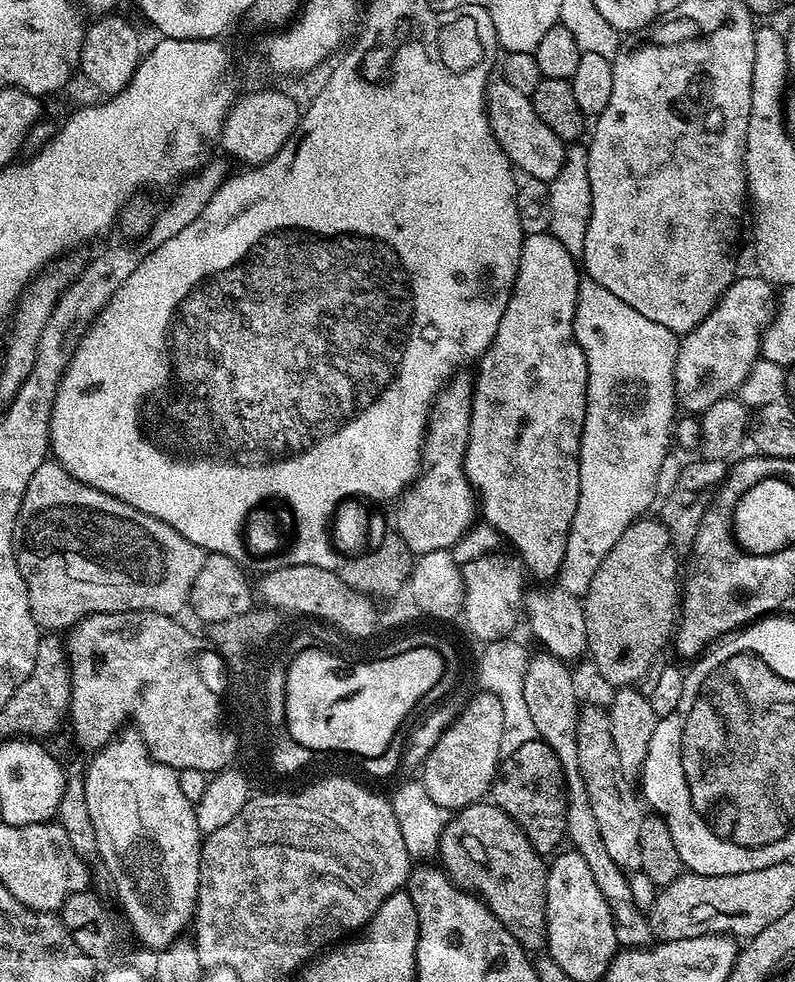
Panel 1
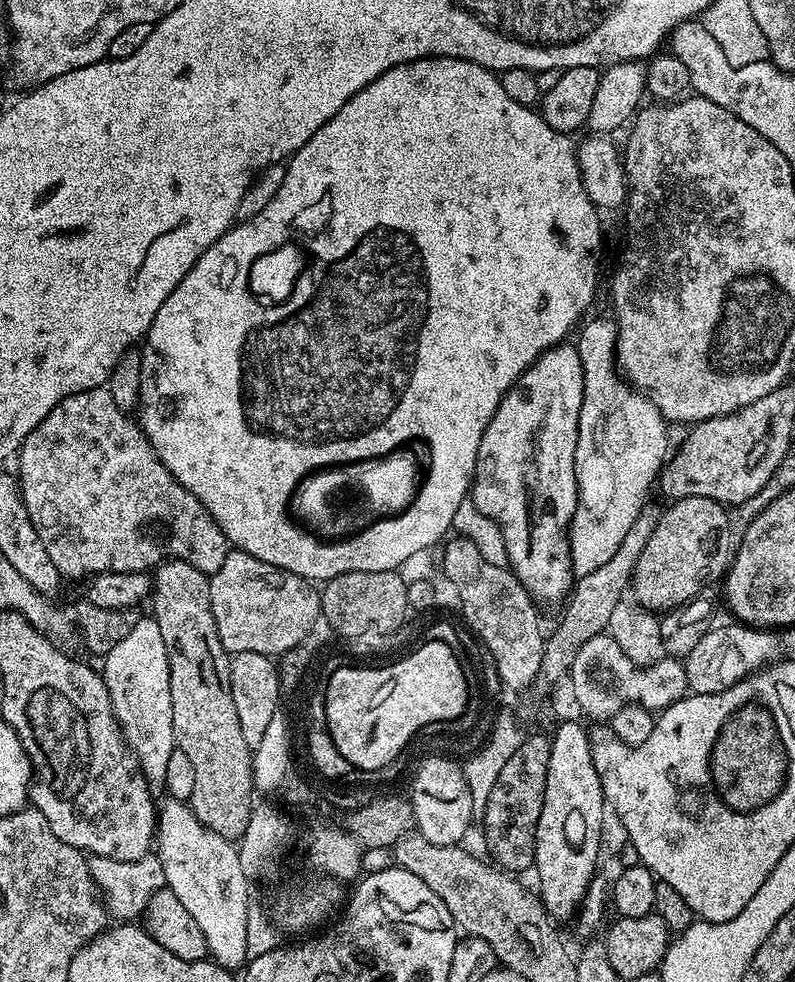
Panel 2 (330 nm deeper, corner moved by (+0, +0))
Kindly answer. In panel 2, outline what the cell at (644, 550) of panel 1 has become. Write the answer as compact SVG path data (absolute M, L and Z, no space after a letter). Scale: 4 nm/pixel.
M682 498L671 501L660 513L658 526L654 526L654 534L650 534L650 542L642 549L638 564L632 571L630 596L637 604L648 611L663 614L672 608L677 608L705 591L704 583L711 576L725 571L726 561L722 554L722 541L726 539L726 522L728 514L725 505L710 498Z

